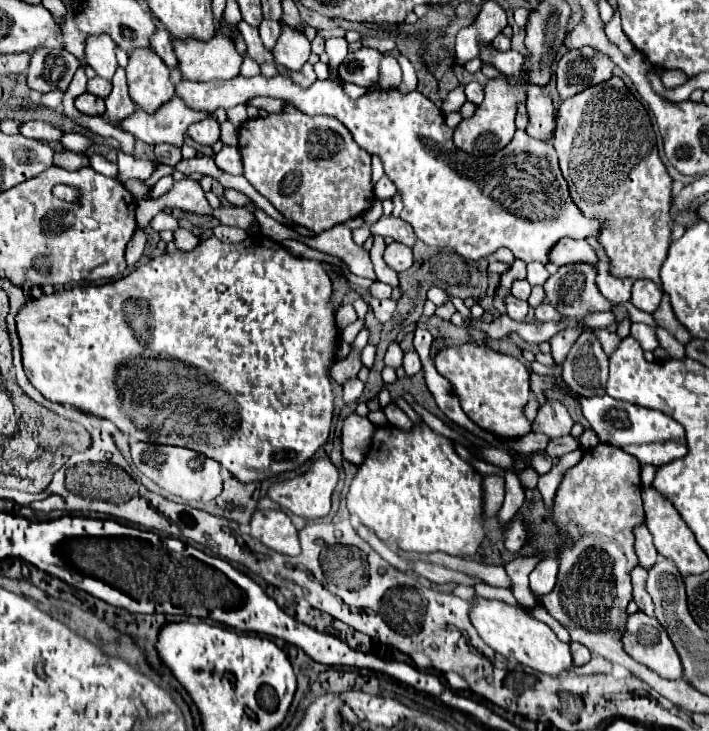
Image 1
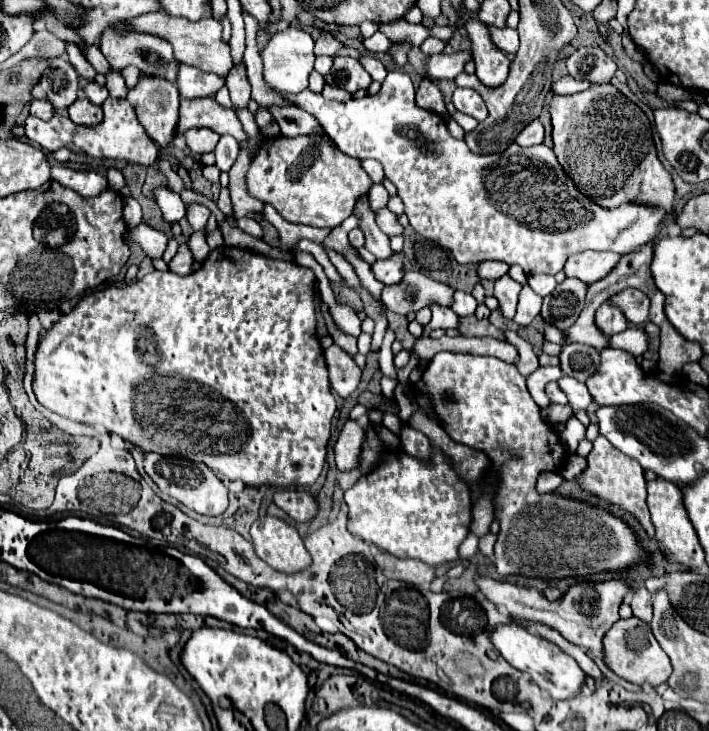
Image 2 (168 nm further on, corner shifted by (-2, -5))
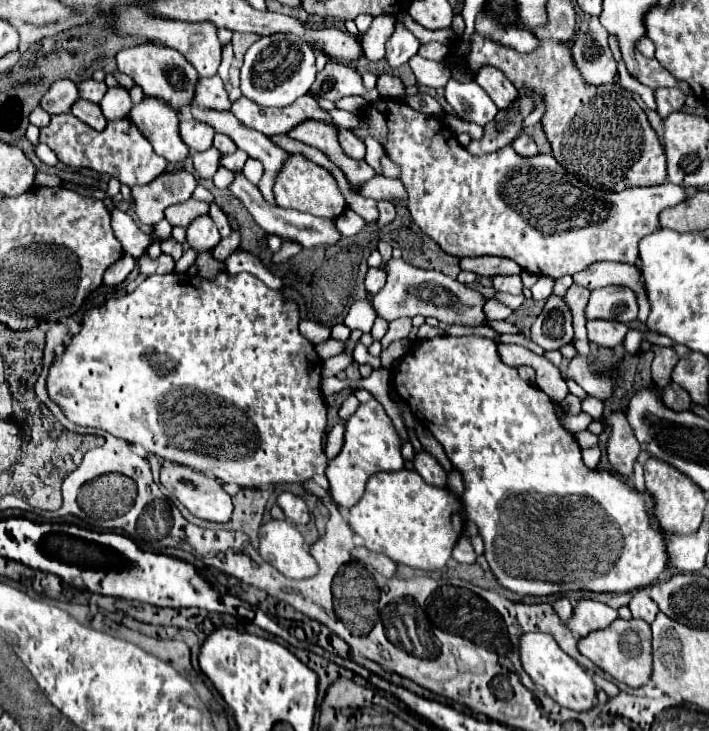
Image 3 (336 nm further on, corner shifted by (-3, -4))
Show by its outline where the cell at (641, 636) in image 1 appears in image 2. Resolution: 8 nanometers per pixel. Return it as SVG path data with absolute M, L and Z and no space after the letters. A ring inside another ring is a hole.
M638 617L620 619L618 623L614 623L606 631L602 643L604 643L604 663L618 677L622 677L622 679L626 679L634 685L642 685L642 683L660 685L660 683L666 683L666 679L670 677L670 659L668 659L668 655L662 651L662 647L654 639L654 635L650 631L650 625L640 621Z

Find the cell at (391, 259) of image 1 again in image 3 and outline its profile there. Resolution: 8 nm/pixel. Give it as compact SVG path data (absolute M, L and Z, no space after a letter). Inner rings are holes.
M369 268L367 278L365 278L365 290L371 292L371 294L377 294L385 286L385 280L387 280L385 270L381 270L381 268Z

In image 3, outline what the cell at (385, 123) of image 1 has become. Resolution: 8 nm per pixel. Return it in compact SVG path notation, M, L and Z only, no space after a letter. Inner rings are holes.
M381 98L377 102L371 102L367 104L361 112L359 112L359 126L351 130L359 140L365 140L369 136L373 136L385 150L385 154L391 158L391 162L395 162L399 166L399 180L403 182L405 186L405 192L409 196L409 212L411 212L411 218L413 222L429 236L433 238L441 250L445 250L447 254L455 256L455 258L467 258L467 256L503 256L503 258L509 258L513 262L517 262L521 268L529 270L531 274L537 274L537 276L551 276L551 278L561 278L565 274L575 274L583 268L587 268L589 264L593 262L599 262L599 260L615 260L615 262L627 262L627 264L635 264L639 260L639 240L655 230L659 230L659 212L663 212L665 208L671 208L671 206L677 206L679 202L683 202L687 198L685 190L677 184L663 184L663 186L651 186L651 188L627 188L619 194L615 192L593 192L589 194L589 188L581 186L581 184L567 184L565 178L567 174L561 174L561 166L559 162L553 158L553 154L535 154L535 156L521 156L517 154L511 146L505 146L493 154L487 154L487 156L471 156L461 144L459 140L453 136L453 132L443 124L443 120L435 118L435 116L427 116L427 114L421 114L417 110L413 110L407 102L403 100L389 100L389 98Z

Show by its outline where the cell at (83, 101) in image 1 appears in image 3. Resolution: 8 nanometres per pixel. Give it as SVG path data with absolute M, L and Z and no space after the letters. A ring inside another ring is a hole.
M79 98L79 100L75 102L75 106L73 106L71 112L73 112L81 122L89 124L93 130L103 130L105 124L107 124L107 120L103 118L103 112L99 110L99 104L91 104L91 102L83 100L83 98Z

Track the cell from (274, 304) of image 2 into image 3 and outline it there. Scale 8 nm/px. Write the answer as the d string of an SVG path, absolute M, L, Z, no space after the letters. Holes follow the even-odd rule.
M179 272L153 274L143 280L133 292L111 298L103 306L85 312L81 330L71 336L65 352L53 360L47 376L47 394L61 408L61 412L79 426L99 428L117 438L143 446L147 452L157 454L165 460L189 464L197 470L213 474L223 484L237 484L241 488L261 488L265 484L293 484L307 482L315 474L323 474L327 468L327 456L323 452L323 432L327 426L327 406L321 394L321 358L315 346L299 332L299 306L287 300L281 290L267 288L253 274L241 272L231 276L229 272L219 272L215 278L187 276Z

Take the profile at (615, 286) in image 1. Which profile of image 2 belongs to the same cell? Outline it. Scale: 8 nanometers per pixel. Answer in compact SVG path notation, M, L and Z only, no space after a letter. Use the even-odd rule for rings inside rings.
M608 301L596 311L594 323L596 323L598 329L604 331L606 335L622 333L622 331L628 327L628 321L626 321L626 317L622 315L622 311L618 311L618 307L612 307Z

